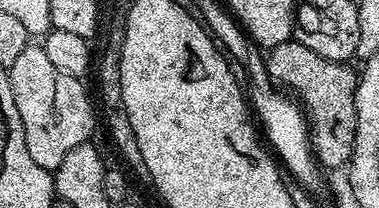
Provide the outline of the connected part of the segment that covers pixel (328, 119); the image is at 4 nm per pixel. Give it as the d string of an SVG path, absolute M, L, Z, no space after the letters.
M295 39L267 50L264 66L269 82L285 85L300 96L299 104L308 122L310 144L317 162L328 171L349 164L352 152L356 150L357 70L342 61L322 59L322 55L310 51L310 47Z

